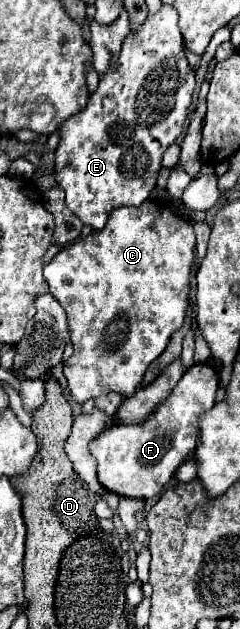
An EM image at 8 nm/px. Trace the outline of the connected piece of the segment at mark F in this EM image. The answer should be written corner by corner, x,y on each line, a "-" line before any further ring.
194,364
184,372
170,396
144,420
120,422
114,418
112,426
90,442
90,454
96,458
100,484
118,496
142,500
158,496
176,468
192,456
198,438
198,416
214,406
216,390
216,370
206,364

